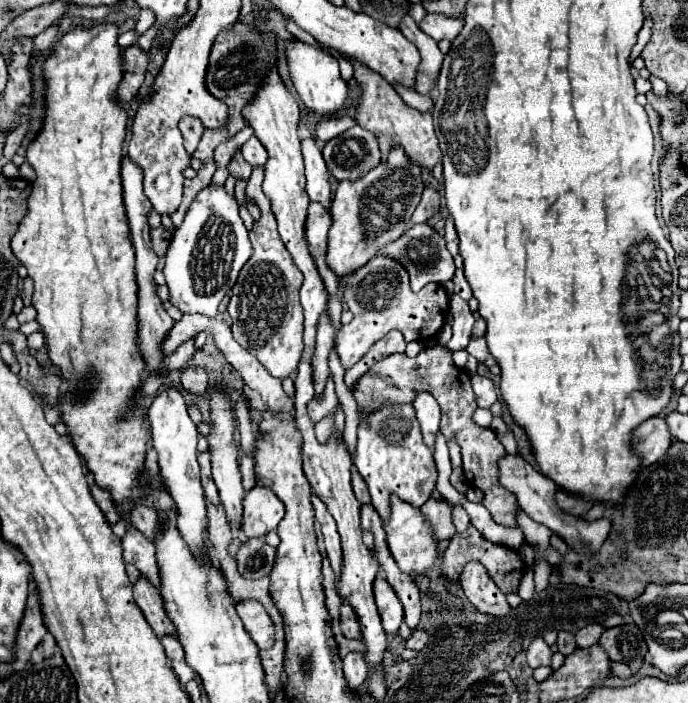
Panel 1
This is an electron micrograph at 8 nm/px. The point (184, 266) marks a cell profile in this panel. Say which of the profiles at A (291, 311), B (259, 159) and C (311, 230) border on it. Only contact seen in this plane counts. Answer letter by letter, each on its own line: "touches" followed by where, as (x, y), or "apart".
A: touches (245, 263)
B: apart
C: apart

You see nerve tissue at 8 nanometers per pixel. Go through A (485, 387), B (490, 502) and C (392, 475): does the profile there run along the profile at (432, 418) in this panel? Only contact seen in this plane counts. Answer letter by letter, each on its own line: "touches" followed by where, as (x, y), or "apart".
A: apart
B: touches (436, 403)
C: touches (419, 427)

